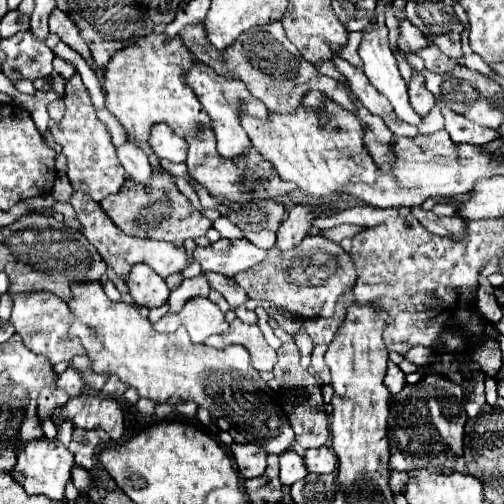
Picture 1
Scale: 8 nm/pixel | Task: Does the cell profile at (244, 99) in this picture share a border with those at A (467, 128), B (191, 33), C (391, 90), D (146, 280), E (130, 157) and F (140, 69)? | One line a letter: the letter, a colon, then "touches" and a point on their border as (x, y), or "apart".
A: apart
B: touches (236, 79)
C: apart
D: apart
E: apart
F: touches (197, 97)

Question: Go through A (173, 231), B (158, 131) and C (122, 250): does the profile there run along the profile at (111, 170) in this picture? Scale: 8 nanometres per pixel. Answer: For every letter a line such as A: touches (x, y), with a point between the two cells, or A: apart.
A: touches (114, 194)
B: apart
C: touches (87, 194)

